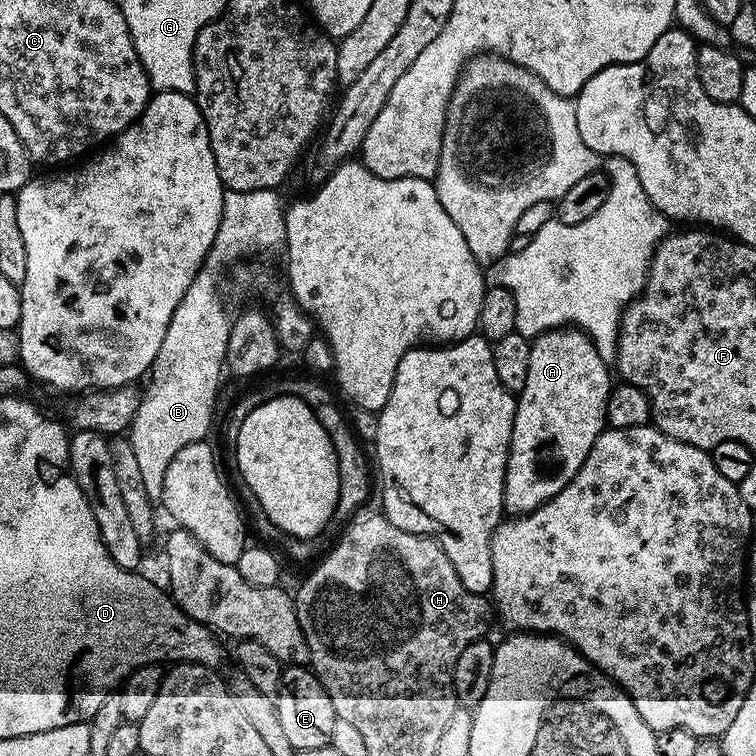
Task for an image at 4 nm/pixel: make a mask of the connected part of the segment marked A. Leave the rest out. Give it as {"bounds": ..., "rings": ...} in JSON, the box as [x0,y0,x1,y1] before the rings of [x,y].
{"bounds":[504,328,614,517],"rings":[[[552,328],[532,340],[530,375],[526,377],[526,386],[518,393],[506,462],[504,511],[509,517],[538,510],[538,506],[550,502],[558,490],[566,490],[570,478],[582,470],[582,462],[586,462],[594,442],[608,424],[608,395],[614,387],[614,376],[612,380],[611,375],[609,361],[598,354],[592,339],[578,328]]]}

